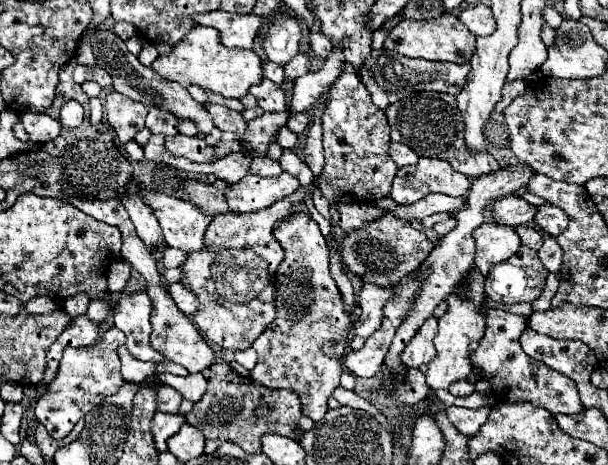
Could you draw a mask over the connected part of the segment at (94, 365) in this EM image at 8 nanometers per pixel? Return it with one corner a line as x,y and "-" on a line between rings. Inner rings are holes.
109,328
101,344
71,348
63,352
57,378
51,382
51,386
35,406
37,420
49,430
55,440
63,440
65,436
69,436
77,420
81,420
93,406
101,404
103,398
115,394
123,386
125,380
121,376
121,362
117,358
117,348
121,344
125,344
125,334
119,328

